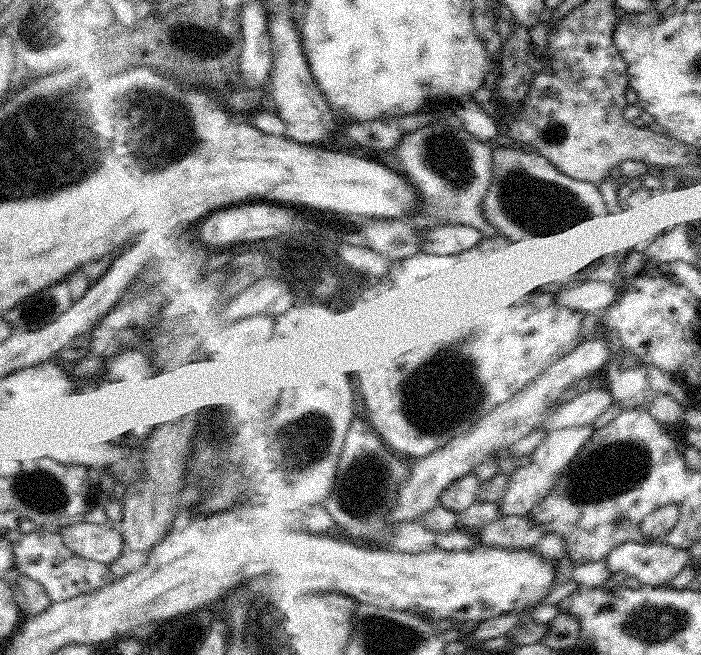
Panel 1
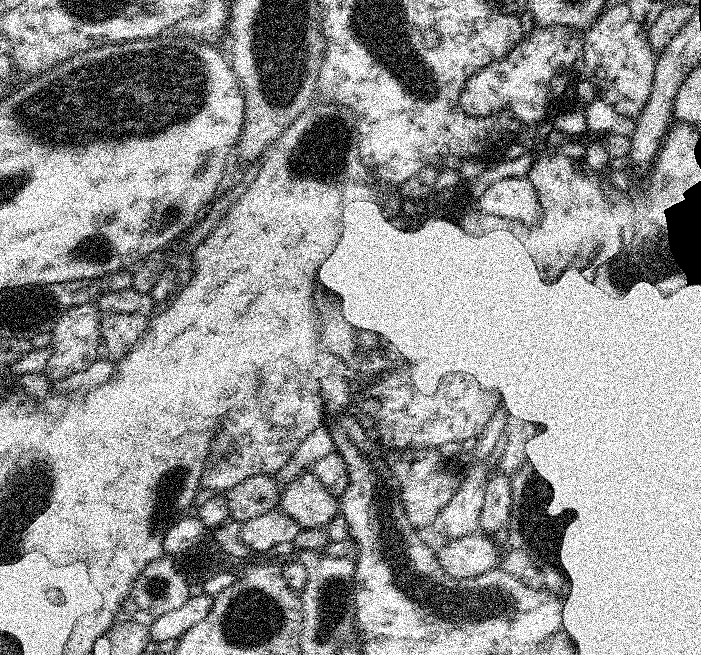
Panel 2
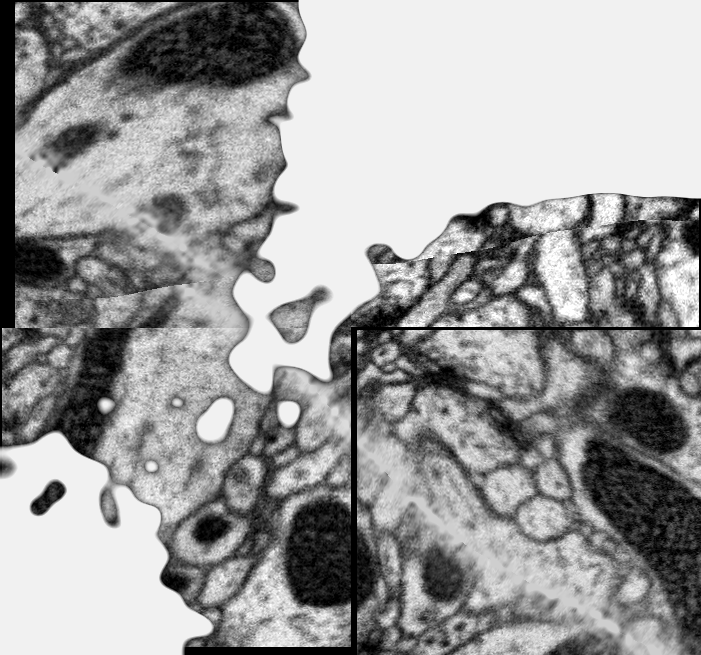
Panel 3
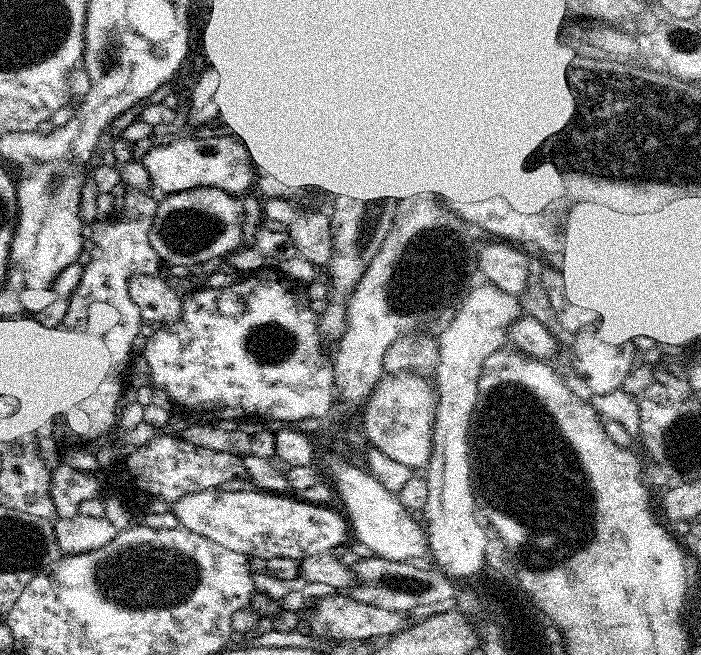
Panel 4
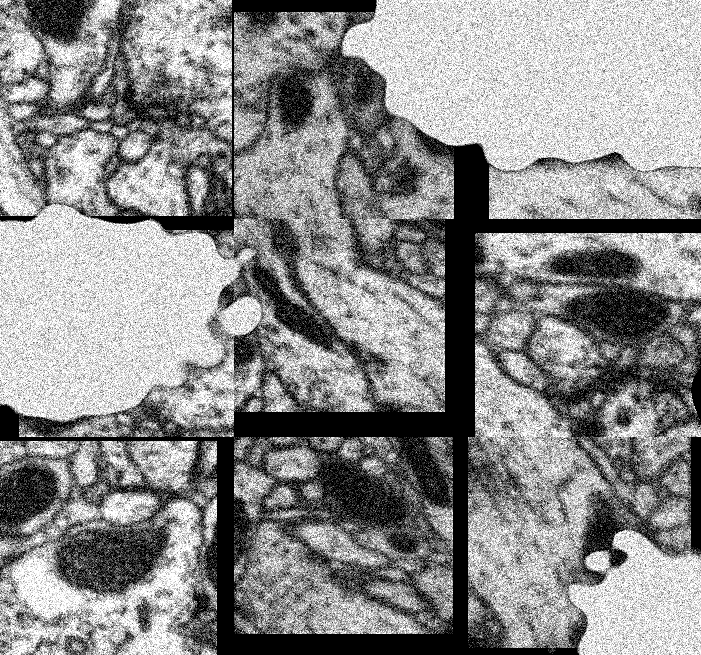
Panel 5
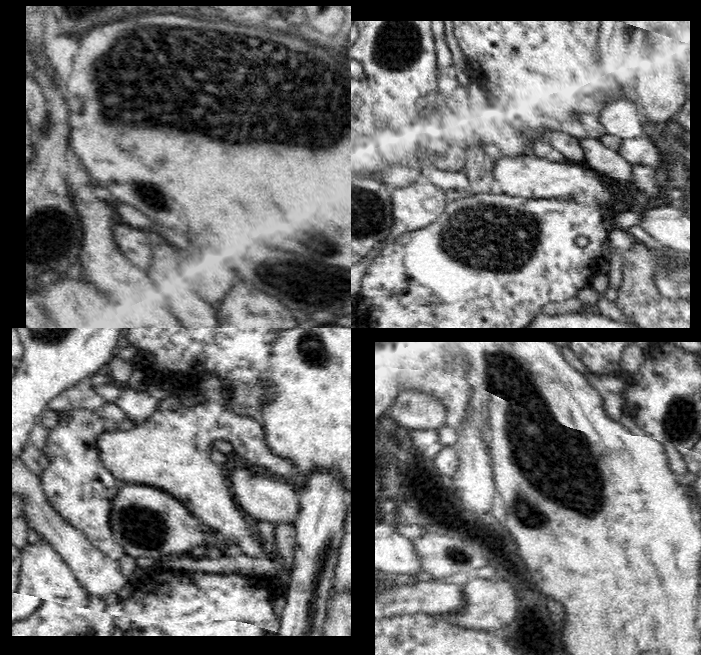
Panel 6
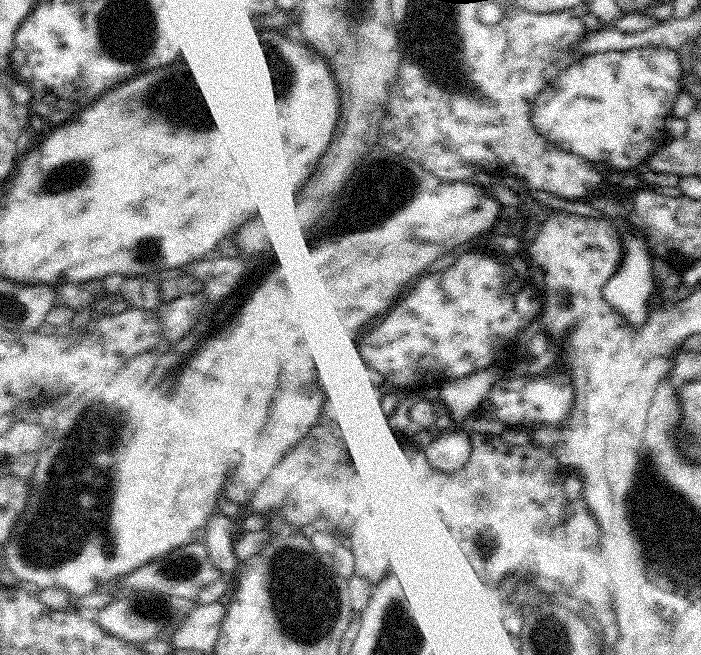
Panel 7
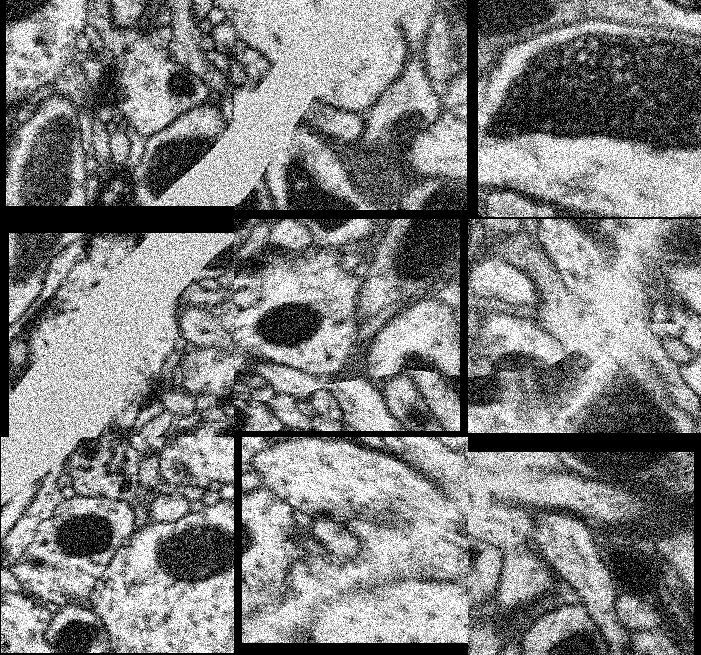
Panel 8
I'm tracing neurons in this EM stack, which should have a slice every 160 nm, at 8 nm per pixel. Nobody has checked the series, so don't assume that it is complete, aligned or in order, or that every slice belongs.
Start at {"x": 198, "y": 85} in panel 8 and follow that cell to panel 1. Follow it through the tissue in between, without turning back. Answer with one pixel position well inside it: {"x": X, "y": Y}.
{"x": 574, "y": 123}

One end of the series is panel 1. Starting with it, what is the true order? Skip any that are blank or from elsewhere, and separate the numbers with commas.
1, 8, 4, 6, 5, 2, 3, 7

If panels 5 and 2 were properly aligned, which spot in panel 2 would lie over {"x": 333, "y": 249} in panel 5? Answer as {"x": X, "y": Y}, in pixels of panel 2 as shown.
{"x": 242, "y": 278}

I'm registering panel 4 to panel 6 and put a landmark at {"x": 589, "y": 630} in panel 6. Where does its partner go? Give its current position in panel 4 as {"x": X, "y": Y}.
{"x": 576, "y": 654}

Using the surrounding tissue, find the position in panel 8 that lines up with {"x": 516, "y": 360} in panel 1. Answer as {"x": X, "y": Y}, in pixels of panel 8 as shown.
{"x": 248, "y": 310}

